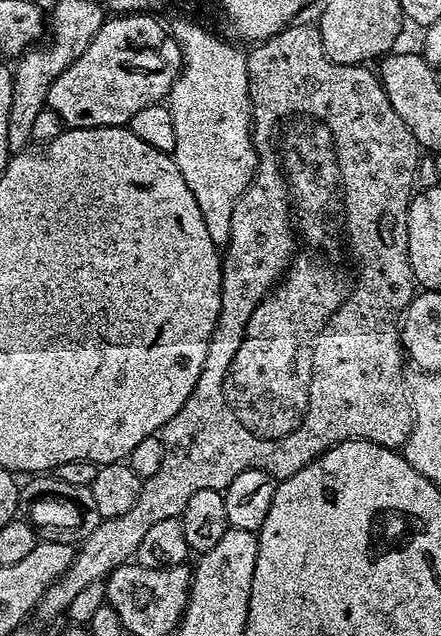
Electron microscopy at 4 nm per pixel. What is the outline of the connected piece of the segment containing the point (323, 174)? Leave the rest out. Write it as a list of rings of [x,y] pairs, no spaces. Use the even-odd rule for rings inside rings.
[[[294,22],[279,34],[260,41],[254,47],[257,49],[250,51],[247,56],[249,106],[253,113],[253,149],[257,152],[257,172],[249,183],[249,188],[235,202],[235,210],[231,214],[231,234],[229,243],[224,245],[221,262],[221,313],[209,343],[203,370],[199,374],[199,382],[195,382],[195,390],[187,402],[183,402],[179,414],[175,414],[175,418],[171,418],[171,422],[167,422],[159,433],[165,453],[158,472],[143,481],[139,498],[135,498],[135,506],[131,506],[127,514],[102,520],[91,535],[80,541],[81,548],[79,544],[74,551],[69,569],[47,589],[37,603],[35,616],[41,620],[53,620],[60,612],[61,615],[68,613],[71,602],[75,602],[75,594],[87,590],[87,586],[104,581],[116,568],[130,563],[136,557],[139,542],[143,542],[147,530],[164,520],[180,517],[191,494],[199,494],[199,490],[223,490],[248,468],[263,470],[275,478],[290,476],[303,470],[303,466],[318,459],[327,450],[348,440],[366,440],[384,448],[401,450],[413,433],[413,411],[405,385],[407,364],[401,346],[401,321],[415,295],[407,238],[407,214],[409,202],[415,195],[419,145],[415,134],[407,130],[407,122],[395,114],[395,106],[391,106],[391,98],[387,98],[380,75],[374,69],[372,72],[369,69],[371,67],[364,63],[341,65],[333,62],[323,50],[318,25],[313,22],[301,23]]]

